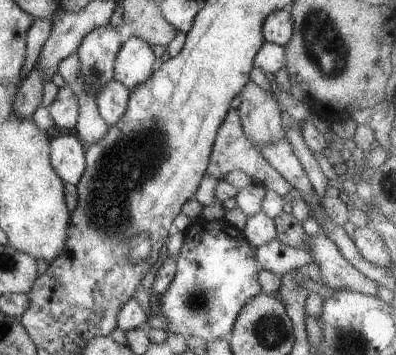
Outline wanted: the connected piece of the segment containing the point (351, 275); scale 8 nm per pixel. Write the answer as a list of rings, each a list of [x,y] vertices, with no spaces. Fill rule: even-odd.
[[[319,231],[317,235],[308,235],[305,238],[310,246],[309,253],[319,266],[320,285],[330,290],[358,291],[367,295],[376,295],[377,282],[358,272],[338,250],[338,247]]]

